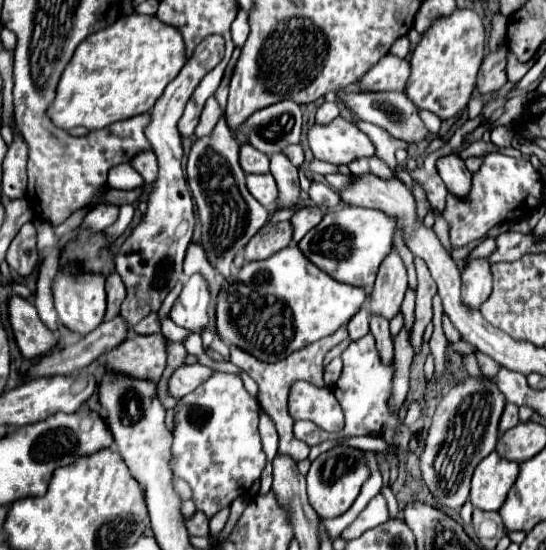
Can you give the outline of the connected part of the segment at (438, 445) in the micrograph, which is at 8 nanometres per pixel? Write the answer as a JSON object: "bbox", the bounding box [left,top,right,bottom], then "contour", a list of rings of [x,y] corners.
{"bbox":[421,377,505,509],"contour":[[[469,377],[453,387],[439,403],[425,449],[421,453],[421,471],[425,485],[441,505],[459,509],[469,497],[471,475],[481,459],[485,459],[497,443],[497,423],[505,405],[505,397],[491,381]]]}

